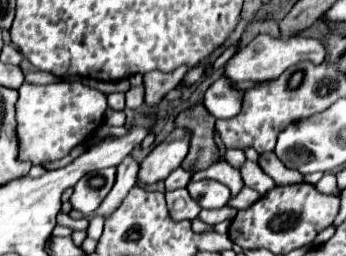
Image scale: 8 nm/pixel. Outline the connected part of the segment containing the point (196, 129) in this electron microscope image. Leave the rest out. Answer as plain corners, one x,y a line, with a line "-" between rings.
202,104
196,108
184,110
176,118
176,128
184,128
192,134
190,152
182,162
184,168
198,172
198,170
208,168
210,164
214,164
220,158
218,148
214,144
214,122
216,122
216,118
212,114
208,114

